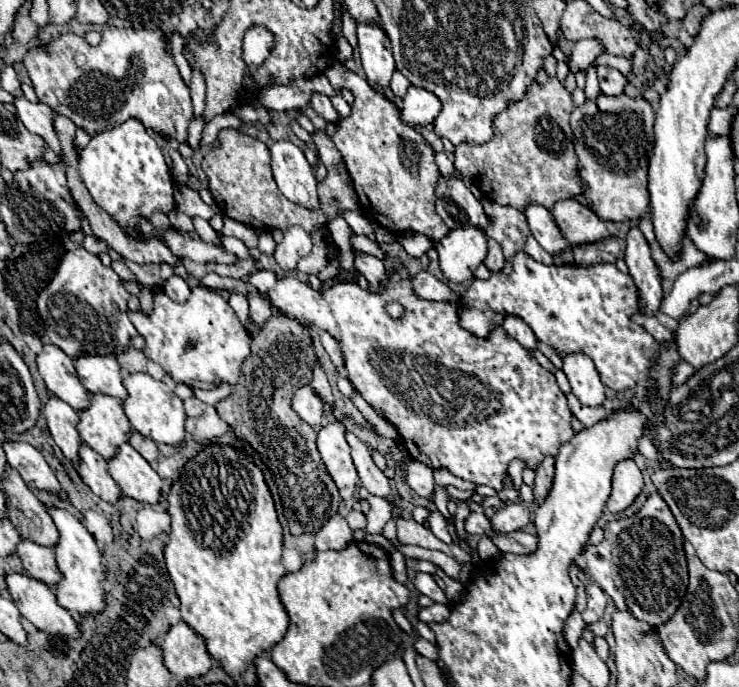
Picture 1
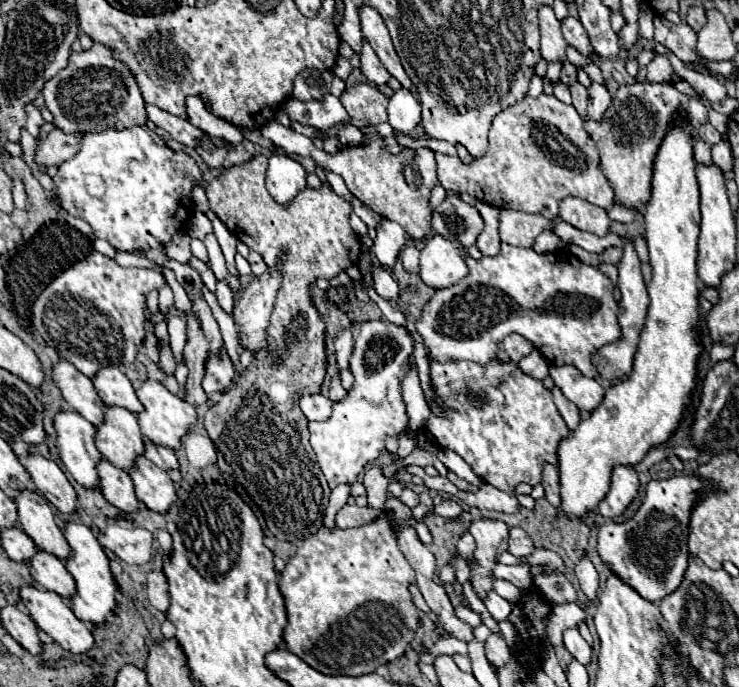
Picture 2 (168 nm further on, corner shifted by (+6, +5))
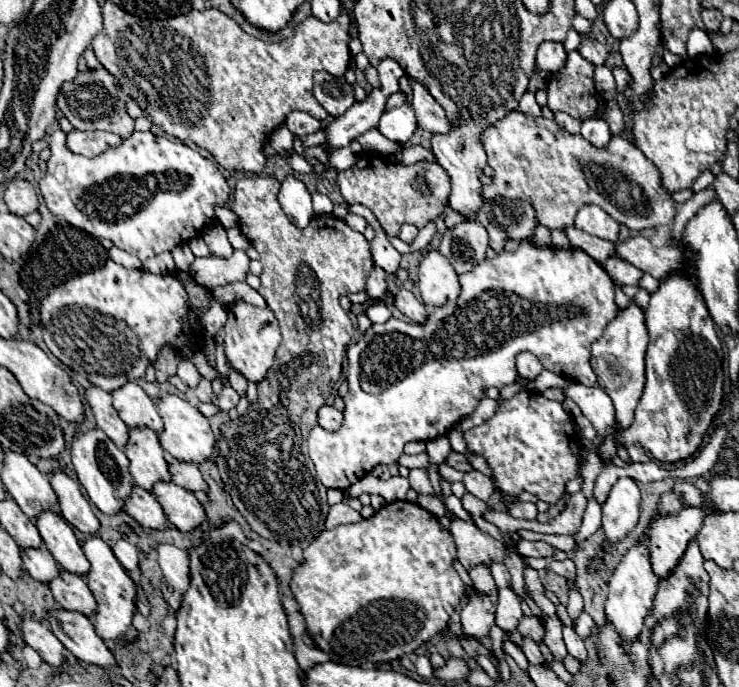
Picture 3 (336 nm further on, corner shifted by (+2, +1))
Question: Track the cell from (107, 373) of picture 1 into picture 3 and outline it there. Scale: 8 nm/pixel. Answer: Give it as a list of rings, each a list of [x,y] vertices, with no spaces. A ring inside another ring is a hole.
[[[125,382],[121,388],[111,392],[111,398],[113,408],[127,426],[147,426],[155,432],[161,432],[161,416],[157,414],[153,400],[137,382]]]

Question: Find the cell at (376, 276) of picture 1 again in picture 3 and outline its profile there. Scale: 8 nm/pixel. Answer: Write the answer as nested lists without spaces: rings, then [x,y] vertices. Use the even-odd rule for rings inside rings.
[[[399,288],[399,290],[395,292],[393,306],[397,306],[407,318],[411,318],[411,320],[415,320],[415,322],[425,322],[425,320],[427,320],[425,306],[413,296],[413,292],[409,292],[409,290],[405,290],[405,288]]]

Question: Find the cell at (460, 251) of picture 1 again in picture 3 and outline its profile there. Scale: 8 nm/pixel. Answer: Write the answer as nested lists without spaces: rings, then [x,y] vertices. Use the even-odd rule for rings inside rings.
[[[427,250],[419,270],[419,290],[427,306],[433,308],[457,300],[461,292],[459,276],[453,264],[449,264],[439,250]]]

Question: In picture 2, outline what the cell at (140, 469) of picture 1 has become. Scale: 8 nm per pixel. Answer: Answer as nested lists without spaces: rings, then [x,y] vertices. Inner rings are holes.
[[[145,456],[137,458],[135,468],[129,472],[135,484],[137,498],[155,512],[169,512],[171,506],[177,502],[177,490],[169,474],[149,462]]]

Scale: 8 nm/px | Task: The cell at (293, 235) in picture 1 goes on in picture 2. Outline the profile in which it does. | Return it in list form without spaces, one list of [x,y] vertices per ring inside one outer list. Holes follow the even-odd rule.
[[[281,266],[269,268],[261,278],[251,280],[243,290],[239,302],[233,310],[233,320],[237,324],[239,352],[247,350],[251,354],[265,348],[265,330],[269,326],[269,316],[275,306],[275,296],[281,286]]]

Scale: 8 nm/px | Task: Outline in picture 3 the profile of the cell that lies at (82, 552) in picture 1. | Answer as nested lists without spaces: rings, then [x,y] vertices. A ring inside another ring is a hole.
[[[93,534],[91,538],[85,540],[83,552],[91,564],[85,578],[87,578],[89,590],[95,596],[95,602],[97,602],[97,610],[91,616],[91,622],[95,626],[97,636],[101,636],[103,640],[117,640],[117,638],[133,640],[133,638],[137,638],[137,630],[131,624],[133,610],[135,610],[135,594],[137,594],[135,582],[127,576],[125,568],[119,564],[119,560],[111,552],[111,548],[97,534]]]

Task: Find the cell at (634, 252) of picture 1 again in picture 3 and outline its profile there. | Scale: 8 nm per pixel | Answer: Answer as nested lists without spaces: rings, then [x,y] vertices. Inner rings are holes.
[[[631,300],[631,304],[617,312],[617,318],[607,324],[605,334],[601,340],[597,340],[591,346],[591,368],[597,374],[599,386],[611,396],[615,410],[617,410],[617,422],[625,428],[633,420],[633,410],[641,398],[643,384],[645,384],[645,350],[649,344],[647,326],[643,318],[643,310]]]

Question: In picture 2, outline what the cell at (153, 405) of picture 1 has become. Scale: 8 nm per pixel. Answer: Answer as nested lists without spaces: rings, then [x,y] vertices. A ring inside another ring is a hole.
[[[147,380],[137,388],[137,396],[141,400],[141,404],[145,406],[145,412],[137,414],[139,426],[141,426],[141,434],[145,438],[149,438],[153,444],[157,446],[165,446],[165,448],[173,448],[177,450],[181,446],[181,438],[187,434],[187,430],[195,424],[197,420],[197,412],[195,406],[181,400],[179,396],[171,394],[161,382],[157,380]]]

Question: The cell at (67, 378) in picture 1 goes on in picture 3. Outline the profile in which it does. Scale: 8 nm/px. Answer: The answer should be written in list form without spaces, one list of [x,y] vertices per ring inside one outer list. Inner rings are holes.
[[[89,386],[85,390],[85,400],[91,408],[95,424],[115,442],[117,448],[123,448],[127,442],[127,424],[117,416],[115,408],[111,406],[111,396],[97,386]]]

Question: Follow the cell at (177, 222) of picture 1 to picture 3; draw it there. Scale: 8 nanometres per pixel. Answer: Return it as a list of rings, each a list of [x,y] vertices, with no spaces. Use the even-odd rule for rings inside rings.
[[[213,222],[213,224],[207,224],[205,232],[203,232],[203,240],[207,242],[209,250],[219,256],[219,258],[229,258],[233,254],[233,248],[227,240],[227,234],[225,234],[225,228],[219,224],[219,222]]]

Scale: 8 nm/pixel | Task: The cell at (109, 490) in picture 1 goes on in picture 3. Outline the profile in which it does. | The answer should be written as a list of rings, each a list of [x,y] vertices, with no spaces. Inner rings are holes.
[[[133,486],[131,494],[123,502],[125,502],[123,510],[131,518],[135,518],[141,526],[145,526],[145,528],[165,528],[167,526],[167,518],[163,514],[163,508],[153,498],[153,494],[147,492],[145,488]]]

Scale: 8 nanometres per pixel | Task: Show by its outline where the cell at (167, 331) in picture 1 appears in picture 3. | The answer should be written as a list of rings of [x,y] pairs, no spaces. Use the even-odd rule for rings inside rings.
[[[223,386],[221,394],[217,396],[215,402],[217,402],[217,406],[219,406],[221,410],[231,410],[231,408],[237,406],[237,402],[239,402],[239,394],[237,394],[231,386]]]

